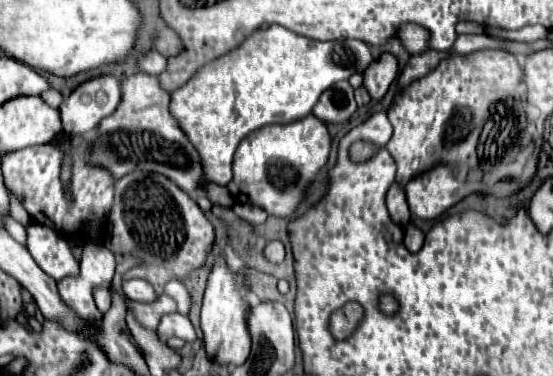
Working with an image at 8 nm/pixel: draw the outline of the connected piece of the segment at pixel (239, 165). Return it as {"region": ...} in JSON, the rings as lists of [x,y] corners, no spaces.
{"region":[[[314,114],[304,120],[290,124],[264,126],[254,130],[236,148],[236,158],[232,164],[234,178],[228,190],[236,202],[258,204],[272,216],[290,216],[306,188],[314,180],[316,172],[326,164],[330,154],[330,134],[326,124]]]}

